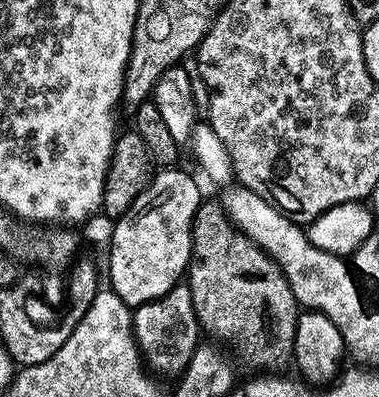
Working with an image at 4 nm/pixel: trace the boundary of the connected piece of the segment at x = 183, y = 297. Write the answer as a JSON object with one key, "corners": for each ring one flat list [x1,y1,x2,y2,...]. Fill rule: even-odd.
{"corners":[[180,282,169,294,134,309,135,339,145,357,145,363,156,377,178,378,186,372,189,362,201,347,201,329,197,318,197,306,193,306,193,294,186,283]]}

